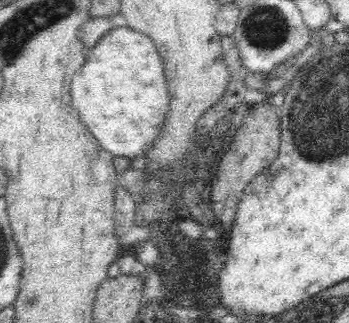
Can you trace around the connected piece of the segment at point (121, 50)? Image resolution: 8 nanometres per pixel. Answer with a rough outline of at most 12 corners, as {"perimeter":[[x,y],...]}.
{"perimeter":[[113,26],[71,85],[105,151],[152,145],[170,103],[151,39]]}

